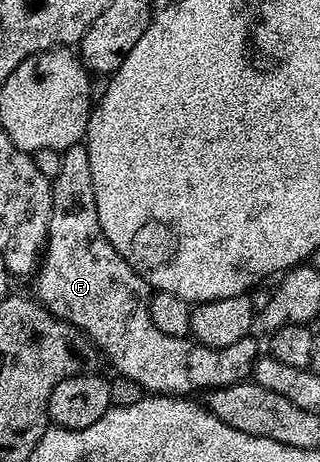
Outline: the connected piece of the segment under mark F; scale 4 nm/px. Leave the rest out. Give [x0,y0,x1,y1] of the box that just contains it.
[32,142,259,397]

